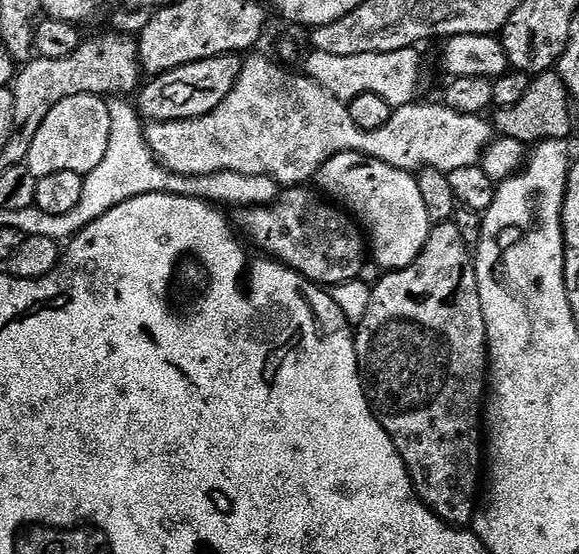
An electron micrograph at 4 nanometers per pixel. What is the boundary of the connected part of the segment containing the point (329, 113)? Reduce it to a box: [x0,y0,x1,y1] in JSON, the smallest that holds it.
[145,54,495,185]

